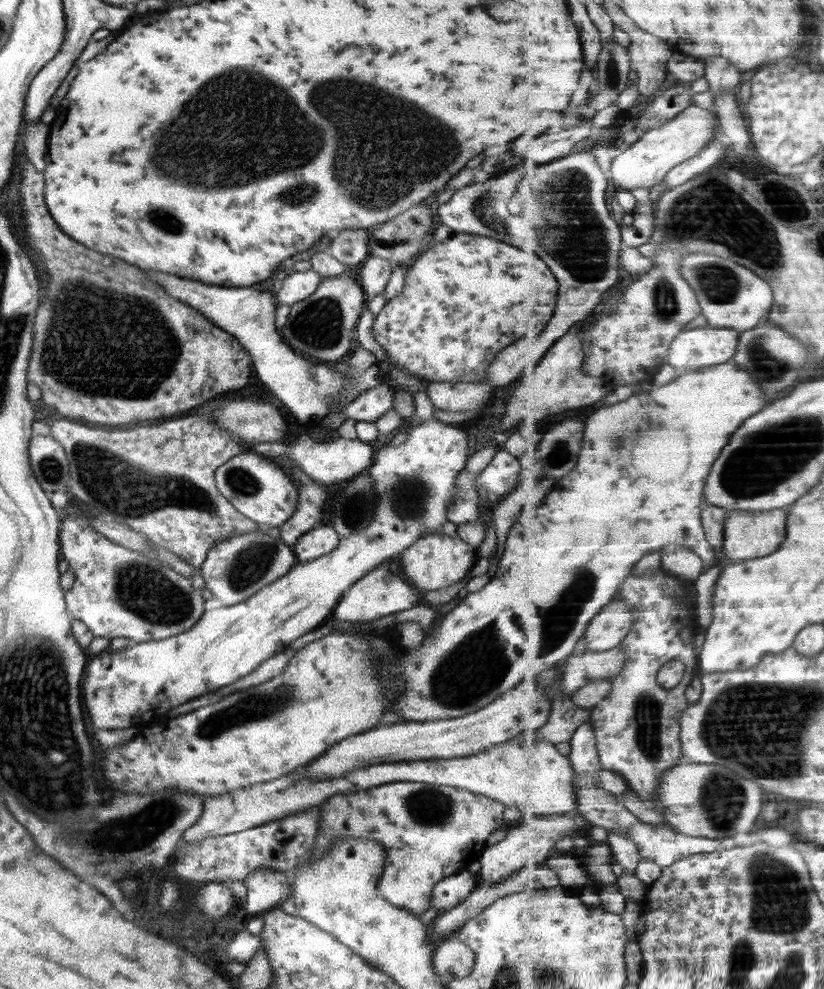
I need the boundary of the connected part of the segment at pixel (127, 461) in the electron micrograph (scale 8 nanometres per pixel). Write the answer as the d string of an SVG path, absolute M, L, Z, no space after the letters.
M211 415L178 416L156 426L134 426L128 430L104 430L70 420L54 420L50 422L50 430L49 435L64 448L70 462L69 487L78 500L94 510L112 514L113 520L130 526L144 535L151 545L173 552L195 569L202 567L209 551L220 545L222 540L238 534L258 532L263 528L239 513L216 488L214 471L246 448L242 448L242 444L238 444L240 441L236 441L228 432L222 432Z

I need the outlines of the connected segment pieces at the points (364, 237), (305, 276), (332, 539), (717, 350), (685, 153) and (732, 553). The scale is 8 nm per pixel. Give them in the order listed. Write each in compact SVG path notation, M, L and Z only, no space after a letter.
M344 229L338 237L331 240L327 251L347 266L356 266L364 262L369 256L368 250L369 229Z
M314 270L297 271L285 275L284 279L274 289L274 297L278 304L292 306L297 302L308 298L318 288L322 277Z
M319 525L302 534L291 552L298 562L311 562L334 551L338 547L338 541L340 538L336 530Z
M694 328L682 331L670 349L669 362L680 371L698 371L724 364L738 352L741 331L722 328Z
M693 105L662 127L649 130L641 140L620 152L608 172L611 182L614 182L619 190L629 191L633 188L652 188L664 182L672 169L710 146L718 128L721 128L721 125L716 109Z
M786 508L770 510L769 512L736 510L730 512L726 526L725 551L732 562L742 560L762 559L781 549L782 542L788 536L788 512Z

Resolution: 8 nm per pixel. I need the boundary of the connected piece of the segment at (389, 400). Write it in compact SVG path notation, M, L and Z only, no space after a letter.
M382 382L370 390L358 394L354 402L343 407L348 418L356 421L375 423L382 414L394 410L394 392L396 391L387 382Z

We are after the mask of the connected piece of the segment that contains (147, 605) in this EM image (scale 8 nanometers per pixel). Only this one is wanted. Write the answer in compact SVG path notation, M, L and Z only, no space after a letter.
M68 512L59 524L59 544L62 560L68 561L75 575L75 582L65 595L68 614L72 619L83 622L92 634L100 638L130 638L136 643L164 640L188 630L204 615L204 598L194 589L192 580L174 572L153 555L117 546L106 536L94 532L88 518L79 512Z

